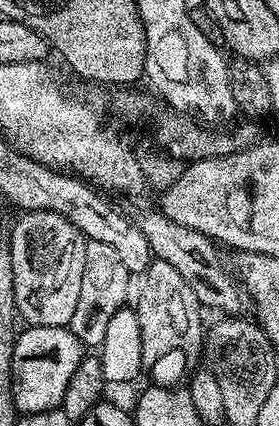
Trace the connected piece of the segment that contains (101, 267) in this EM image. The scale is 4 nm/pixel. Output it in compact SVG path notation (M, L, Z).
M85 241L84 247L86 264L82 264L82 289L74 316L70 316L67 327L74 332L74 336L78 336L85 348L99 348L106 336L106 324L110 324L110 316L125 309L130 275L126 264L122 264L122 260L114 253L114 248L90 241Z

